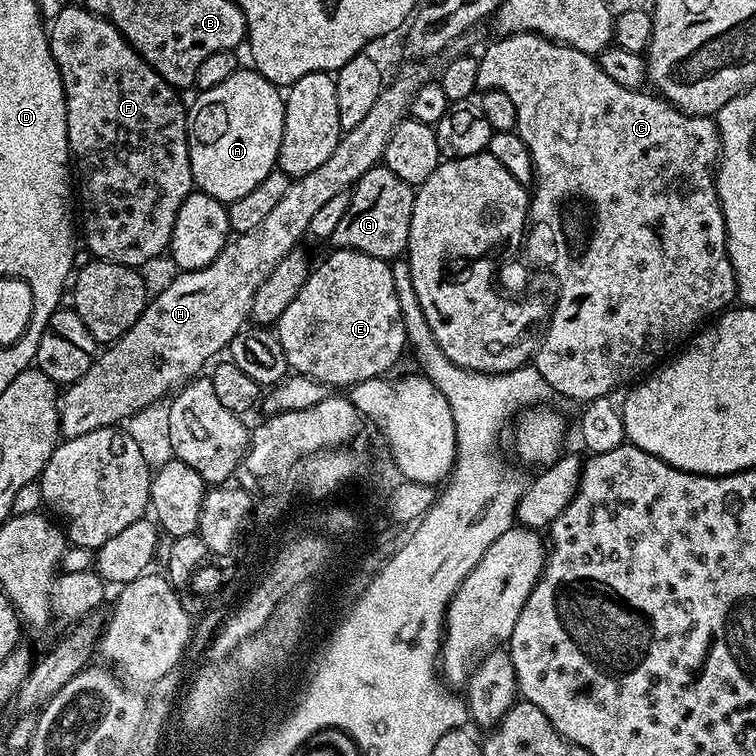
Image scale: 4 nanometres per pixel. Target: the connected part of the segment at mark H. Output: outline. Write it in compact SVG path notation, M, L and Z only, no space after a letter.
M424 62L405 63L392 77L397 76L393 80L391 77L385 83L384 89L374 101L374 106L370 106L370 110L366 113L366 118L362 118L362 122L358 122L354 130L341 135L334 154L330 154L330 158L326 158L326 162L322 162L318 170L310 170L310 174L295 177L289 183L286 194L282 194L282 199L276 203L274 210L270 210L269 216L258 227L249 232L233 235L218 254L218 258L214 258L214 262L193 272L180 272L164 290L149 299L144 313L140 315L138 322L134 322L134 326L130 326L127 334L113 344L107 345L97 355L90 370L86 370L82 378L67 385L59 393L61 437L71 438L90 434L99 428L110 428L127 421L143 407L150 406L156 401L163 401L177 386L193 379L199 373L196 371L211 356L216 356L219 352L223 353L227 349L234 334L238 334L249 319L254 294L258 294L262 282L270 278L278 262L294 251L300 239L305 239L310 218L314 218L314 213L323 204L330 202L334 194L348 192L352 185L358 183L367 172L373 171L381 163L390 134L400 125L401 120L409 115L416 91L422 85L429 83L428 67L429 65Z

